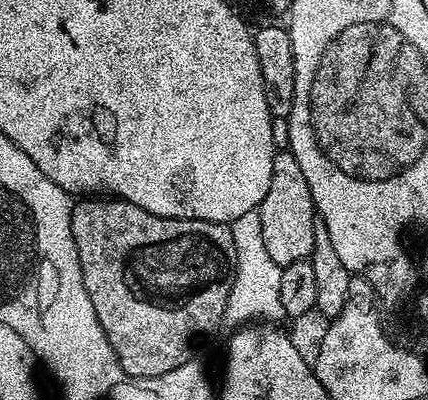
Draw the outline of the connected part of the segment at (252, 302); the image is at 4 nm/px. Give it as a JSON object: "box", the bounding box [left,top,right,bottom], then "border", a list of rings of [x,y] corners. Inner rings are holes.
{"box":[226,211,283,325],"border":[[[249,211],[244,213],[244,217],[236,217],[236,221],[229,224],[232,233],[232,241],[236,245],[236,277],[232,285],[232,293],[228,297],[228,305],[226,306],[226,314],[232,320],[239,319],[237,322],[242,325],[249,324],[251,321],[258,321],[263,315],[263,320],[278,321],[283,318],[282,306],[280,305],[280,277],[282,276],[282,268],[276,265],[276,261],[272,261],[272,257],[268,253],[268,249],[264,246],[264,229],[260,229],[260,217],[257,211]]]}

